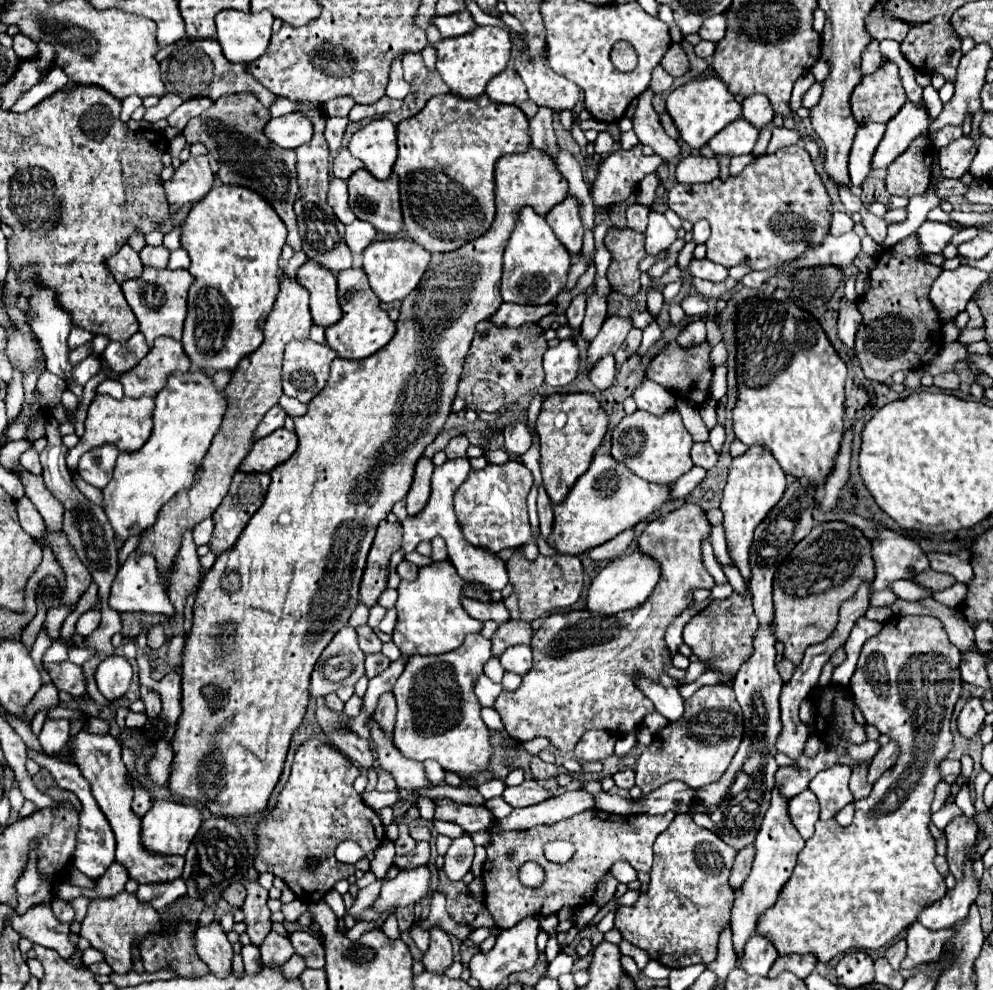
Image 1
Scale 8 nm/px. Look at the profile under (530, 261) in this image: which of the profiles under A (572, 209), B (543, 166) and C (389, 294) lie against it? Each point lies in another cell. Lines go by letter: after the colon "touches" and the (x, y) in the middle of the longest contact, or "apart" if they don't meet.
A: touches (555, 236)
B: touches (507, 242)
C: apart

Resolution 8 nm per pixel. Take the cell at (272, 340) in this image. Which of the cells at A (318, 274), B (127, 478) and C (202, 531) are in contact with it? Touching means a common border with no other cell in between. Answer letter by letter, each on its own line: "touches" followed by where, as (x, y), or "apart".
A: touches (308, 298)
B: touches (197, 468)
C: touches (200, 521)

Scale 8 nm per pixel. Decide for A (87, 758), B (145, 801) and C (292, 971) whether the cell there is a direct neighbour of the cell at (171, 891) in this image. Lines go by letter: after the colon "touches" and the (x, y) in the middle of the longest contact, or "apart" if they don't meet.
A: touches (160, 882)
B: apart
C: apart

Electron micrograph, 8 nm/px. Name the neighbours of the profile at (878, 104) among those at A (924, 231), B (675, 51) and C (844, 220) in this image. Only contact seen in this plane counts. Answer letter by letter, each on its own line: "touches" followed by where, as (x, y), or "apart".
A: apart
B: apart
C: apart

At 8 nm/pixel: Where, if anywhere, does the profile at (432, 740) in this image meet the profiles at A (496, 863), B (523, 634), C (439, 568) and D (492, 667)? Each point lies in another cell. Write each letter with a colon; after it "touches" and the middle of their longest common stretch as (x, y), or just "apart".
A: apart
B: touches (490, 647)
C: touches (445, 652)
D: touches (485, 663)

